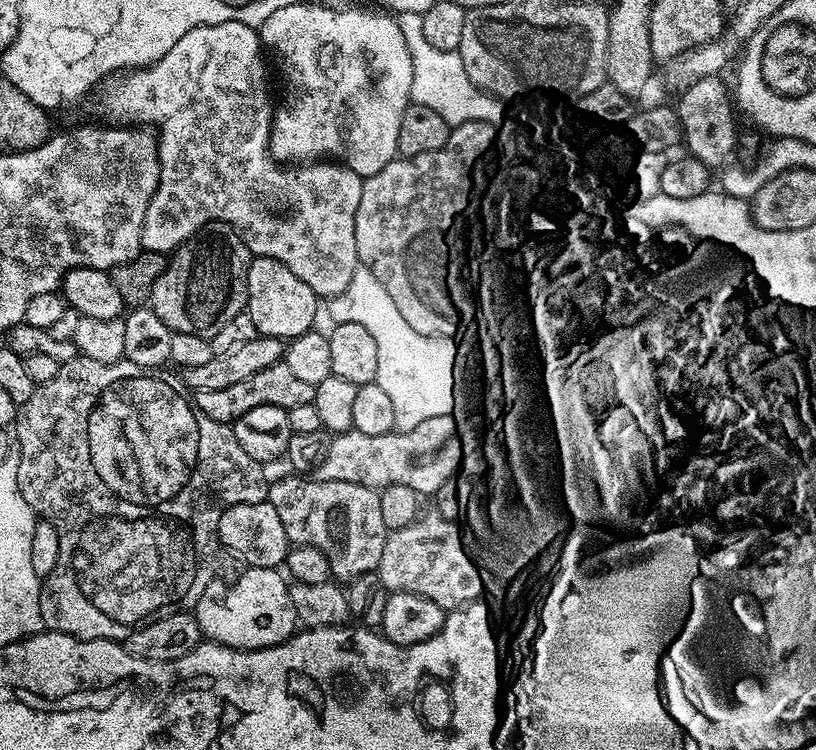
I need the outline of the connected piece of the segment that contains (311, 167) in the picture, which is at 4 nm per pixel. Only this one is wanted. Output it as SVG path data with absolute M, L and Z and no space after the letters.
M231 20L230 22L198 26L186 34L182 34L182 38L178 38L178 42L174 42L174 46L170 46L170 50L166 54L162 54L162 58L158 58L158 62L149 64L147 68L133 68L103 81L98 88L100 112L105 116L103 119L113 125L120 126L125 122L135 122L140 126L151 126L158 133L160 177L154 198L150 198L150 206L146 210L146 218L142 226L140 246L143 251L171 253L179 244L185 244L198 229L209 224L211 220L221 220L230 225L243 238L244 244L252 256L274 258L278 262L290 266L290 270L294 270L294 274L298 274L298 278L302 278L302 282L306 282L306 286L310 286L310 290L314 290L317 297L331 298L342 294L342 290L346 290L346 286L350 286L350 278L354 278L360 264L358 250L354 242L354 214L358 214L358 198L362 198L364 181L361 176L354 174L339 162L304 162L299 166L281 166L273 158L272 152L268 148L268 139L272 133L274 96L272 100L271 94L268 93L268 68L264 65L263 55L265 56L265 53L262 51L259 31L250 26L242 26L242 22Z

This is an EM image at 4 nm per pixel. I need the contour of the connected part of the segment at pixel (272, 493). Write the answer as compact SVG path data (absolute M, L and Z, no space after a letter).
M300 474L284 476L281 480L273 479L268 485L268 503L278 510L278 518L282 518L282 526L286 530L289 545L305 544L314 546L326 554L330 562L330 570L337 581L347 582L367 572L375 572L382 558L382 546L386 546L386 538L390 529L382 522L382 506L377 489L358 486L358 482L326 482L305 478Z

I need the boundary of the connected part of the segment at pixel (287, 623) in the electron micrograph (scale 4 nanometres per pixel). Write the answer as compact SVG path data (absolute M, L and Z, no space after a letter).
M249 568L241 571L233 584L225 585L213 578L202 590L194 615L201 633L209 641L225 644L227 648L269 648L287 640L297 631L296 611L290 602L289 581L274 568Z

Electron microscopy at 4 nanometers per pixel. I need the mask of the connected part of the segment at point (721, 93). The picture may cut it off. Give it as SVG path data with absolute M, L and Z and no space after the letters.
M720 76L702 78L698 83L683 89L679 93L680 104L675 105L676 113L680 116L683 143L688 143L687 151L709 166L723 165L729 159L727 156L736 148L737 117L734 115L734 100L729 85L727 88L722 81Z

